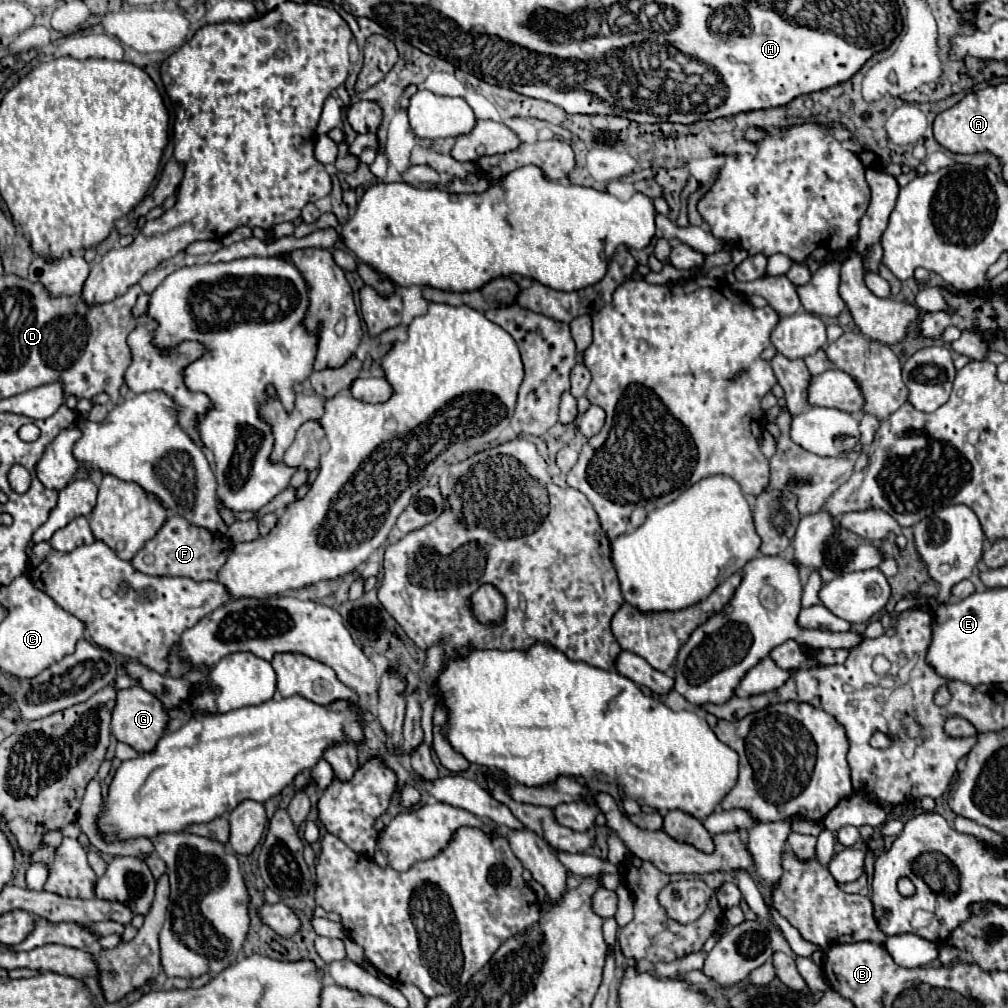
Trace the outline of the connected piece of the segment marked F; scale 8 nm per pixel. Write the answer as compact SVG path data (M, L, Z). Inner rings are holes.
M170 517L166 523L160 527L160 531L144 545L142 551L136 553L132 559L134 569L146 575L180 575L180 577L190 577L192 581L206 581L214 579L218 569L226 563L230 549L220 547L220 537L212 535L208 529L194 527L182 517ZM152 553L154 563L146 563L144 557Z

